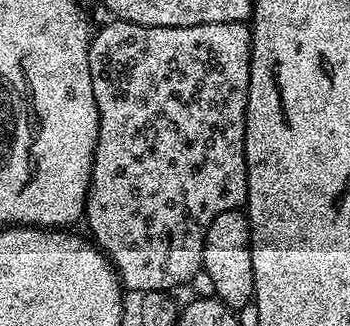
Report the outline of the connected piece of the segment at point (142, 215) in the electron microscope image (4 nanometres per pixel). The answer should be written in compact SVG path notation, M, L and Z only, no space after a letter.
M117 19L109 22L102 30L93 34L90 42L90 74L92 75L92 91L96 95L96 107L98 108L98 142L94 148L94 170L90 176L90 191L86 194L86 207L84 210L84 225L90 228L89 236L95 245L110 258L113 266L118 271L119 278L127 290L130 289L135 295L143 293L164 293L174 291L177 285L186 285L194 276L203 272L202 252L204 251L204 239L206 229L216 219L216 215L224 215L224 211L242 209L246 203L246 192L248 191L248 175L246 174L246 96L250 86L250 34L252 32L249 24L237 21L236 23L208 23L196 27L156 27L149 29L143 25L133 25L127 21Z

